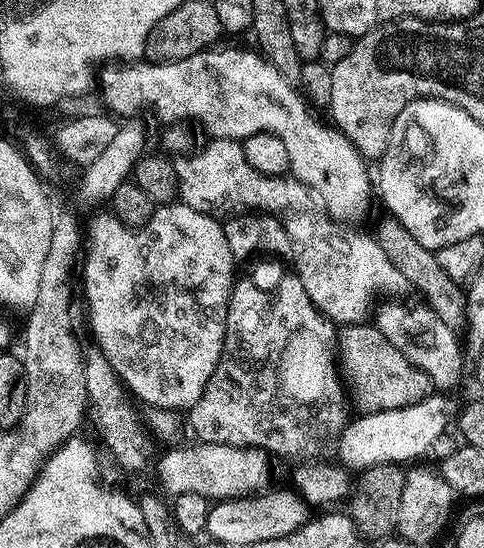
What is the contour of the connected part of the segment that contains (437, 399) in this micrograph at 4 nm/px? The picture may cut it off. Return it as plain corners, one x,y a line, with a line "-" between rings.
429,393
426,398
414,405
357,414
355,416
357,419
353,423
343,424
344,432
336,443
336,455
340,458
337,459
339,466
349,472
359,473
374,465
383,463
408,465
416,461
411,459
416,459
419,455
427,456
431,441
449,430
448,422
451,419
453,422
457,414
457,404
452,404
448,399
451,398
444,393

